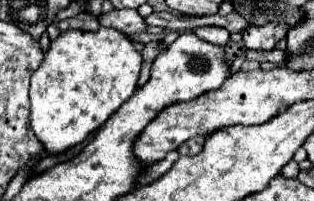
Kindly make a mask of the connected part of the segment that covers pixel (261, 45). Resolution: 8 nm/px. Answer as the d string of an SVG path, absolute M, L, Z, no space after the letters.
M266 23L262 27L248 27L242 31L244 45L248 49L274 49L280 39L286 37L288 25L286 23Z

